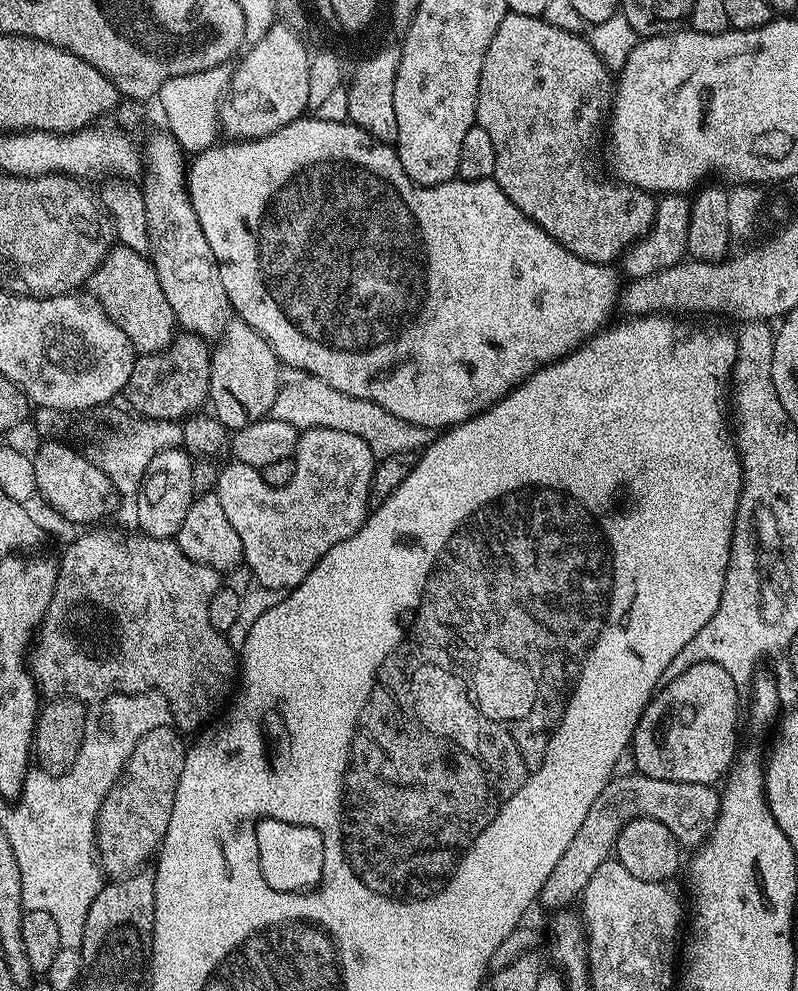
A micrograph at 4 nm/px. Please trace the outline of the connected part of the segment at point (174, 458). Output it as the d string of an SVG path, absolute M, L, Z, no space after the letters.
M183 447L163 449L160 453L150 459L150 464L146 466L144 477L140 482L140 488L134 499L136 505L136 520L140 523L139 531L145 536L154 536L163 540L175 538L178 530L186 519L186 510L190 510L194 493L192 491L192 464L193 457L189 455Z

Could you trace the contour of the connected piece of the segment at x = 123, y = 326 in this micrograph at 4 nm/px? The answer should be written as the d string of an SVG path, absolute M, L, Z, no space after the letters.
M113 246L108 257L90 279L90 292L104 308L104 313L130 338L140 354L159 354L172 343L178 332L176 315L158 282L156 267L143 252L123 246Z

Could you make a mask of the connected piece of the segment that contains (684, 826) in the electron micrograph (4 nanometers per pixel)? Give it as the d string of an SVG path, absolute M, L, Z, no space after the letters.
M637 772L630 774L615 775L609 780L603 788L602 793L594 800L590 806L590 813L586 814L585 821L578 828L578 833L574 834L574 841L570 842L562 857L552 871L540 891L539 905L548 908L547 910L559 910L573 905L582 895L584 889L594 876L594 871L602 866L602 862L611 859L617 838L621 830L629 821L635 819L654 819L662 822L674 834L676 841L680 843L683 849L692 850L699 847L712 832L716 824L716 818L720 813L719 791L713 786L702 783L674 782L670 779L652 778L648 775L642 775Z

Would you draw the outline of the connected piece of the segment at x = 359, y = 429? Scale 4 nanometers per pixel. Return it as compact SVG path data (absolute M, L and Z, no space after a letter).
M306 374L298 378L300 379L281 385L269 412L272 418L290 422L299 430L316 427L354 433L367 442L373 455L380 460L390 454L421 451L434 439L433 429L410 424L372 400L356 399L336 390L329 383L322 382L317 376Z

